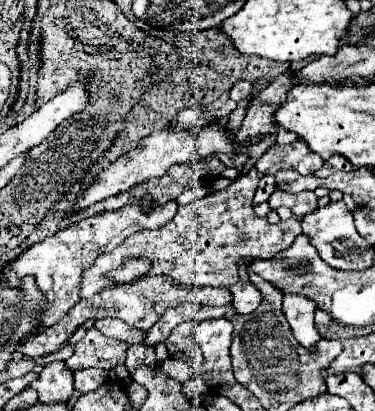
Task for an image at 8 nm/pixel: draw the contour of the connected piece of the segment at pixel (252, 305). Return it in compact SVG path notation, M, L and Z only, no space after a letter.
M235 283L233 287L229 287L229 291L233 293L233 307L237 313L251 313L259 307L261 303L261 293L257 291L257 287L253 283Z

